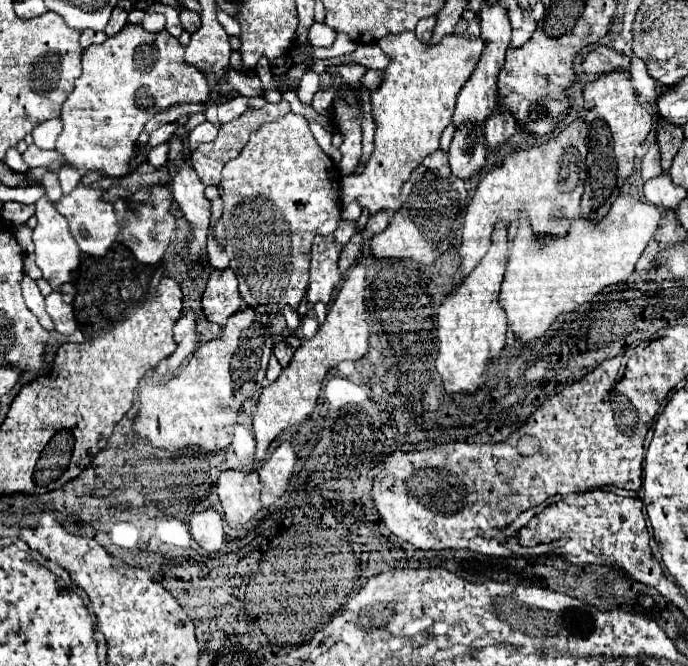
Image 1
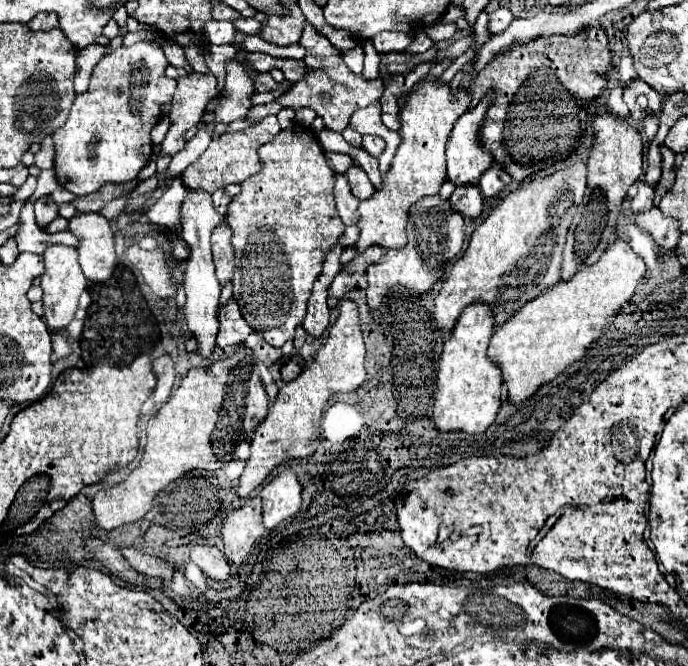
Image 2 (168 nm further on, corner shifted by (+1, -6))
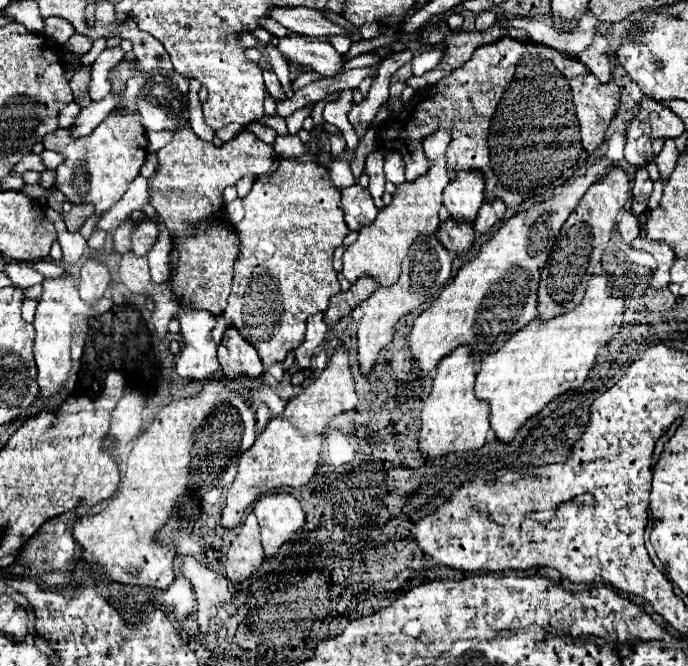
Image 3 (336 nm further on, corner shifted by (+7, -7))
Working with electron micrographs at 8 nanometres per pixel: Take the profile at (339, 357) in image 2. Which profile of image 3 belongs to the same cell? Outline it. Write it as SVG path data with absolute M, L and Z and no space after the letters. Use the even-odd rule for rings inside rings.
M338 345L328 359L326 367L320 371L316 379L310 379L302 385L302 391L298 397L292 397L284 413L280 417L272 417L266 425L266 429L256 437L254 445L242 453L238 475L228 489L226 505L222 511L222 525L224 527L236 527L250 505L262 495L268 493L280 485L290 487L302 487L310 481L310 477L316 473L320 443L326 431L326 425L330 423L330 417L348 409L356 407L356 391L354 391L354 379L350 371L350 355L344 345Z

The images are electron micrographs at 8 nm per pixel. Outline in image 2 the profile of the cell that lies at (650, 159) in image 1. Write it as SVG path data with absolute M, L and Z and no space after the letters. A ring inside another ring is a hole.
M638 182L638 190L636 196L632 198L632 212L640 214L640 210L650 210L652 208L652 200L654 200L654 188L648 186L646 182Z

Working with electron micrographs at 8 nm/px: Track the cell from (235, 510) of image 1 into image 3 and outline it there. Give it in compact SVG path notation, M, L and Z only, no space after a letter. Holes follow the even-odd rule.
M250 511L240 525L240 533L226 551L226 575L232 583L240 583L254 575L262 565L262 543L256 515Z

